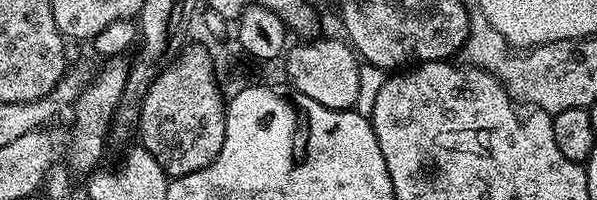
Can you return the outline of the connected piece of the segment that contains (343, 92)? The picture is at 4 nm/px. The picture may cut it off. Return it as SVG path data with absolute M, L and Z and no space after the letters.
M312 40L297 48L289 47L282 65L284 64L284 72L288 75L287 83L306 94L306 98L314 98L314 102L327 108L352 110L357 107L356 99L360 96L362 64L351 43L341 40Z

